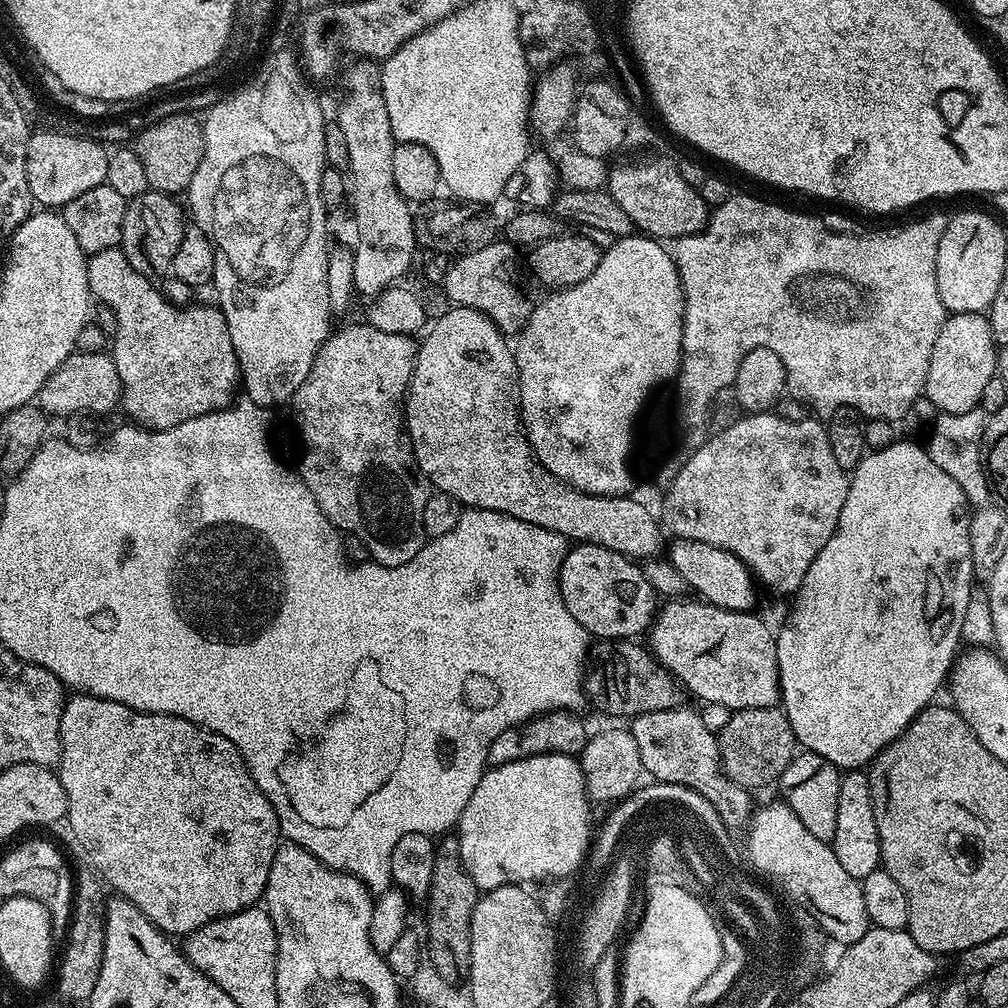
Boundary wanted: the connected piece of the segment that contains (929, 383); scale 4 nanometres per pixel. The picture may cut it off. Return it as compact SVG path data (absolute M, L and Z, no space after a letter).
M954 312L945 319L944 325L938 330L938 338L930 354L930 370L924 383L923 395L934 404L937 413L966 414L967 411L980 407L982 390L986 390L986 382L993 380L997 372L998 345L992 336L987 315L978 312Z

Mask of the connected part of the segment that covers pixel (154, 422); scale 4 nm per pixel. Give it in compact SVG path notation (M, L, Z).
M119 247L107 248L101 252L93 252L87 257L88 262L88 291L93 297L96 296L112 311L112 316L116 319L116 337L110 340L110 355L114 366L118 366L118 378L120 379L120 391L122 393L122 408L128 411L127 419L143 426L149 430L157 428L173 428L187 420L198 420L202 414L216 412L220 408L229 407L237 395L236 386L241 383L241 375L238 358L235 356L234 344L231 342L230 330L227 329L226 318L220 309L211 304L189 303L187 306L177 306L171 304L159 287L156 288L149 277L143 276L130 262L126 262L123 251Z

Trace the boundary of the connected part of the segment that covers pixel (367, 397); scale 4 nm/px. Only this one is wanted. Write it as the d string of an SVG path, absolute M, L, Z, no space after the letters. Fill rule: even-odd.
M367 322L352 324L349 328L338 327L329 335L324 344L317 350L313 358L313 366L309 372L308 380L298 386L296 393L290 399L290 407L296 415L296 436L300 439L300 464L298 471L302 482L314 494L314 502L326 514L326 518L341 533L349 536L356 536L366 546L369 557L375 563L384 565L385 568L397 568L410 558L420 555L423 550L426 537L422 526L422 510L426 510L426 502L433 494L433 489L428 483L428 477L420 470L420 463L416 461L416 456L412 453L412 442L408 439L406 431L406 408L405 400L408 395L408 383L412 381L412 367L416 365L417 341L410 336L402 334L386 334L386 330L378 330L375 326Z

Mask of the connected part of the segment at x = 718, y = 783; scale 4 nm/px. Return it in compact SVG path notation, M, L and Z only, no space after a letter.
M684 707L654 710L631 717L630 731L638 744L643 771L647 775L649 772L653 781L681 784L690 790L698 790L702 798L713 804L728 830L743 829L751 821L754 811L753 793L724 775L720 766L720 741L717 733L706 730L695 707Z

